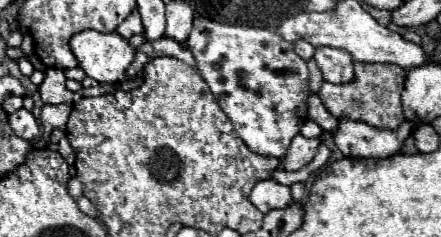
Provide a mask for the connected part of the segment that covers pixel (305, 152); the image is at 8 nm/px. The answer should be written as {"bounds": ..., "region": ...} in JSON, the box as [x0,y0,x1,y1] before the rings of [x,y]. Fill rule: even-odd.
{"bounds":[282,134,320,170],"region":[[[302,134],[294,136],[284,160],[282,160],[282,168],[284,170],[300,170],[306,164],[312,162],[312,158],[316,156],[320,146],[320,138],[304,138]]]}

